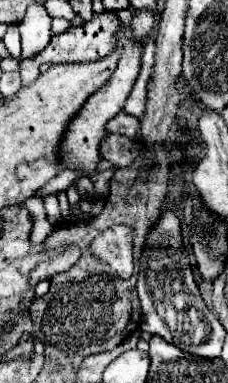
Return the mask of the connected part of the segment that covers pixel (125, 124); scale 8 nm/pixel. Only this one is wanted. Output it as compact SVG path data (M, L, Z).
M119 112L109 124L107 124L107 130L113 132L113 134L125 134L133 140L141 140L141 130L139 130L139 120L135 116L129 116L129 114L123 114Z

